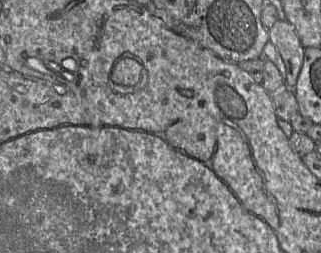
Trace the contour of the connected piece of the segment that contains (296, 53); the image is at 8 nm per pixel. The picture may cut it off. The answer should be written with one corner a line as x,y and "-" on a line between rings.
276,21
268,30
269,42
278,50
285,64
285,87
293,89
300,73
305,47
295,27
288,21

